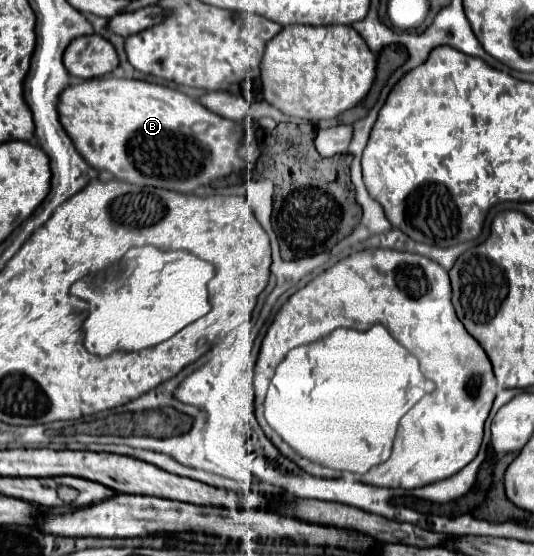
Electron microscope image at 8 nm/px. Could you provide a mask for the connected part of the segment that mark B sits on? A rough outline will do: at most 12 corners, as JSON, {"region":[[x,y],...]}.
{"region":[[96,77],[60,121],[94,169],[192,193],[256,167],[242,123],[164,85]]}

